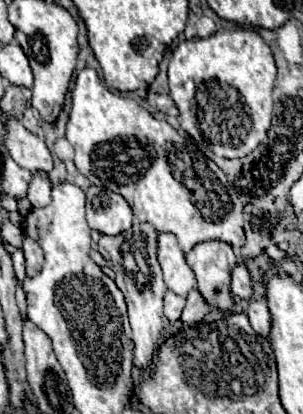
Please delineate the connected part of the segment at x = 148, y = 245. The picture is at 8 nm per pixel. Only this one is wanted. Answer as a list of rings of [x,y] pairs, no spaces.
[[[135,222],[131,228],[131,246],[129,246],[129,232],[121,232],[117,236],[101,236],[99,252],[105,256],[107,264],[115,270],[117,274],[115,282],[127,300],[129,320],[133,328],[133,342],[135,342],[133,364],[145,370],[153,364],[163,338],[163,296],[167,288],[157,262],[157,230],[147,222],[141,224]]]

